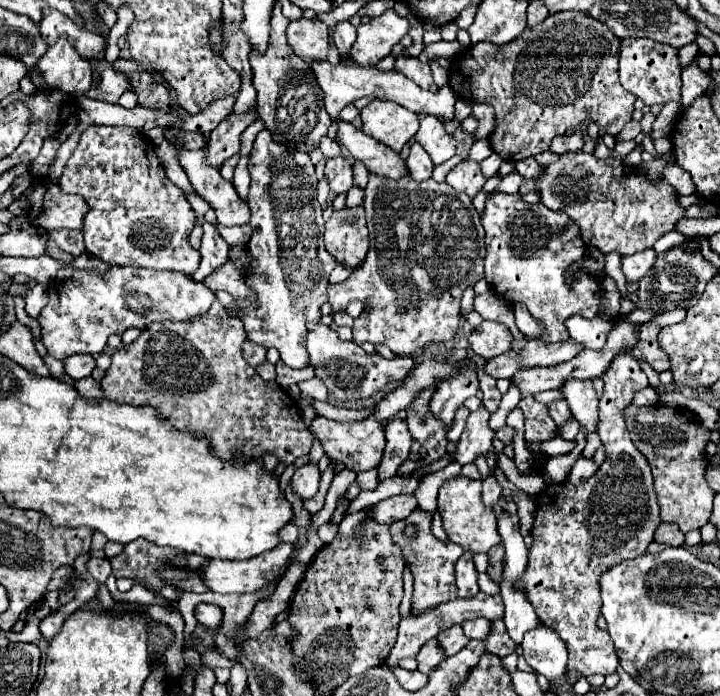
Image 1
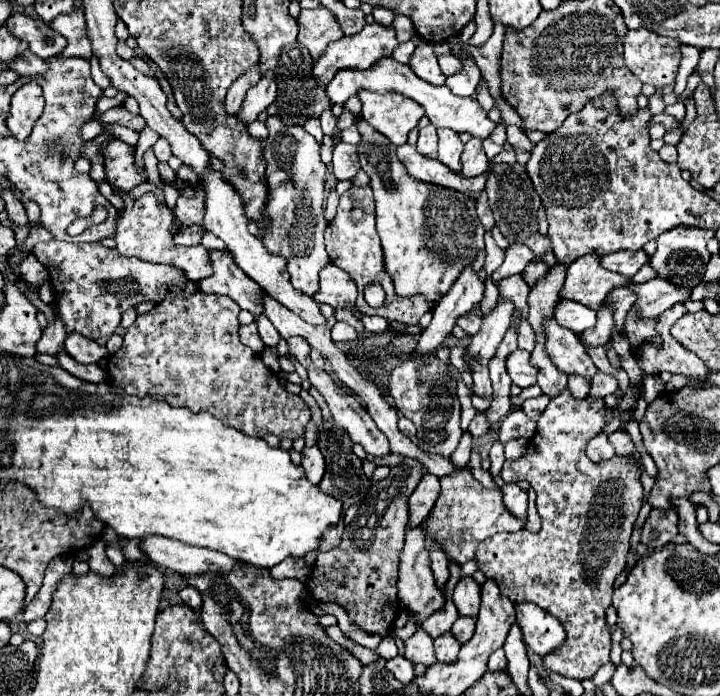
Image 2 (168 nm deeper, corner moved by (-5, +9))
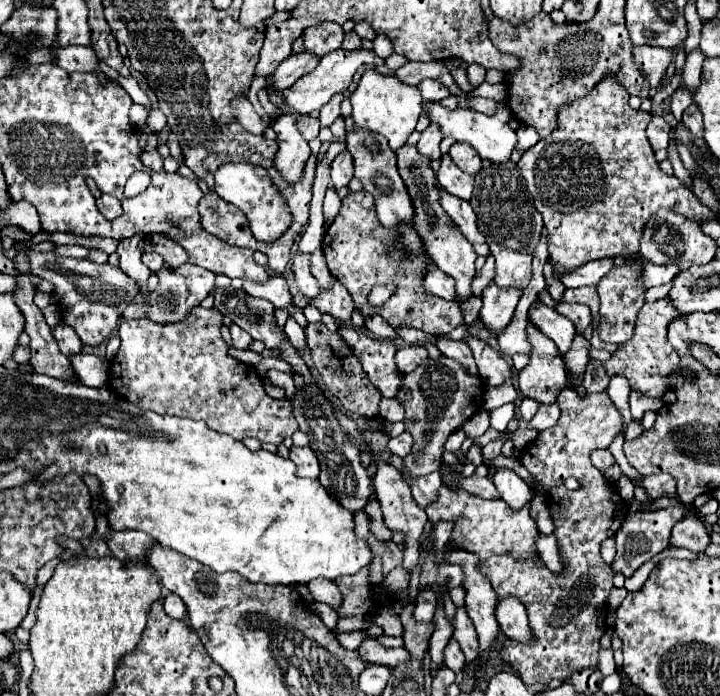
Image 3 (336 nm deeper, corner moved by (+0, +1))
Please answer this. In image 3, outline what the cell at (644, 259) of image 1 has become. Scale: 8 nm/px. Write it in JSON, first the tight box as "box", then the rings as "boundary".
{"box":[561,260,615,288],"boundary":[[[593,260],[589,264],[583,264],[581,268],[565,274],[561,278],[561,282],[565,284],[565,288],[581,288],[581,286],[599,284],[599,280],[603,276],[607,276],[613,266],[615,266],[613,260]]]}

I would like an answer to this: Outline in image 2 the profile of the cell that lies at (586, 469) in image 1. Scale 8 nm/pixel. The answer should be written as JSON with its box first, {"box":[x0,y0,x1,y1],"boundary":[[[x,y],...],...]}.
{"box":[586,434,616,462],"boundary":[[[598,434],[594,440],[590,440],[590,444],[586,448],[586,454],[594,462],[602,462],[602,460],[608,460],[608,458],[614,458],[616,456],[614,446],[608,442],[608,436],[606,434]]]}

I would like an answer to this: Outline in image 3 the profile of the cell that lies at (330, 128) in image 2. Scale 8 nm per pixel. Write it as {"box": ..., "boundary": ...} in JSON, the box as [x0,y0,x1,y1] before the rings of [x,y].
{"box":[319,94,343,126],"boundary":[[[337,94],[337,96],[333,96],[333,100],[329,100],[329,102],[319,110],[319,122],[321,122],[321,126],[331,126],[333,120],[335,120],[337,116],[341,116],[341,110],[339,110],[341,100],[343,100],[343,96]]]}

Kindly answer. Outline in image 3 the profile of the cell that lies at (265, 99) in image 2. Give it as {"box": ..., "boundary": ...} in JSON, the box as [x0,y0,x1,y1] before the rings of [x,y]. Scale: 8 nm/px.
{"box":[269,52,319,92],"boundary":[[[309,52],[291,54],[273,72],[273,84],[269,86],[271,92],[281,92],[281,90],[293,86],[293,82],[299,80],[303,74],[311,72],[317,66],[317,62],[319,62],[319,58],[309,54]]]}

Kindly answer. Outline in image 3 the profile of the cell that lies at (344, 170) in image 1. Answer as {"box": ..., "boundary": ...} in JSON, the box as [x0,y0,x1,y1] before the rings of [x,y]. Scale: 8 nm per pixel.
{"box":[331,150,353,188],"boundary":[[[345,150],[331,164],[331,180],[333,180],[335,188],[343,188],[349,184],[351,178],[353,178],[353,158]]]}

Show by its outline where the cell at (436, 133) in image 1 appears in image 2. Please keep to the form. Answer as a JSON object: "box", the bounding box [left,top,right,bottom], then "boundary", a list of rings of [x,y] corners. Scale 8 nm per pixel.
{"box":[438,128,464,174],"boundary":[[[440,128],[438,130],[438,160],[442,164],[446,164],[454,174],[460,174],[462,166],[460,166],[460,156],[464,150],[464,144],[460,140],[460,136],[448,128]]]}

